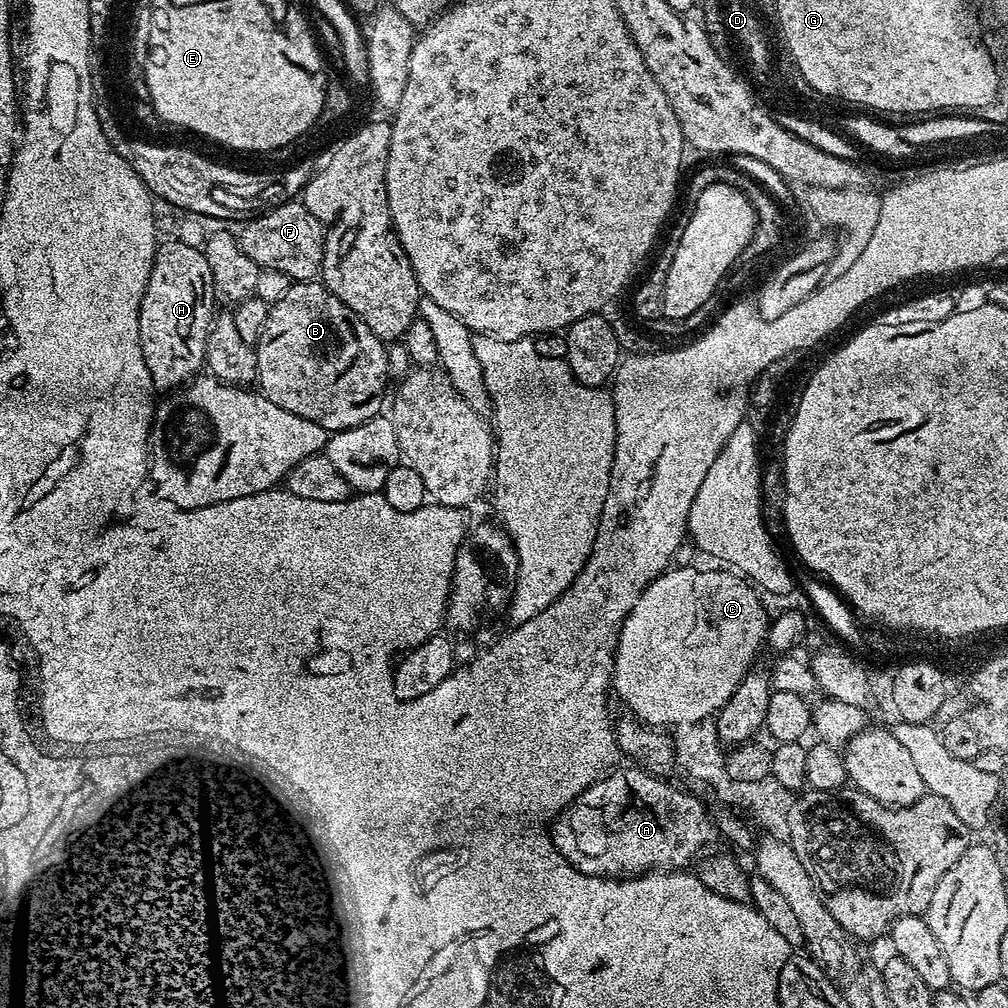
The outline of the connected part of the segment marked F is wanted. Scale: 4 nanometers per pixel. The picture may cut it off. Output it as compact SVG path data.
M299 199L290 200L269 212L261 212L251 217L241 228L244 229L238 232L238 239L242 250L246 258L254 258L260 269L278 270L292 282L312 282L321 275L326 229Z

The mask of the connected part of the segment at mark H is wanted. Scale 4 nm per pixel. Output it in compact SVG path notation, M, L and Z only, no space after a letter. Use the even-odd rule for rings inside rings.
M172 240L156 250L150 278L140 303L140 355L150 370L153 389L176 390L187 385L205 367L206 338L212 327L214 285L210 262L192 244Z

